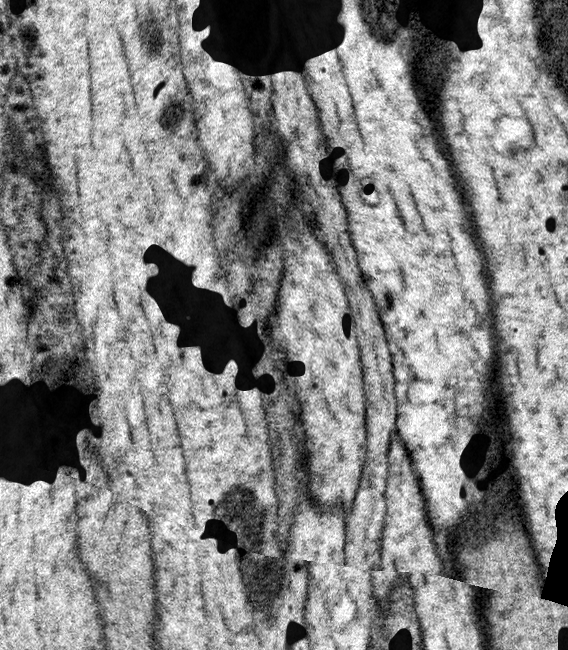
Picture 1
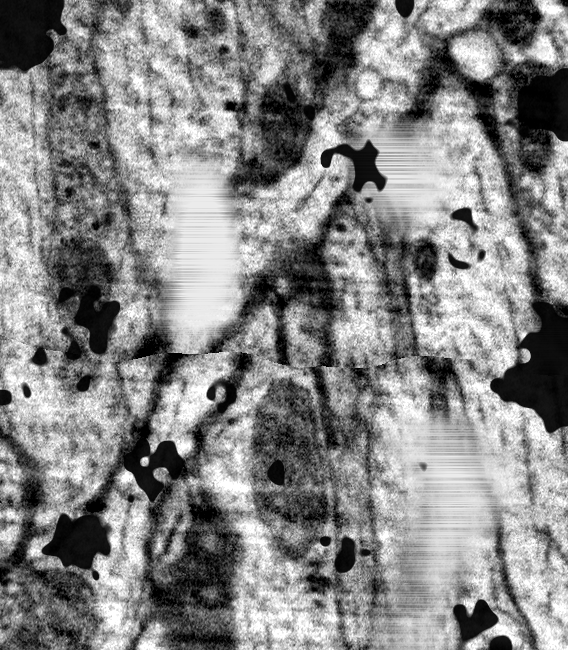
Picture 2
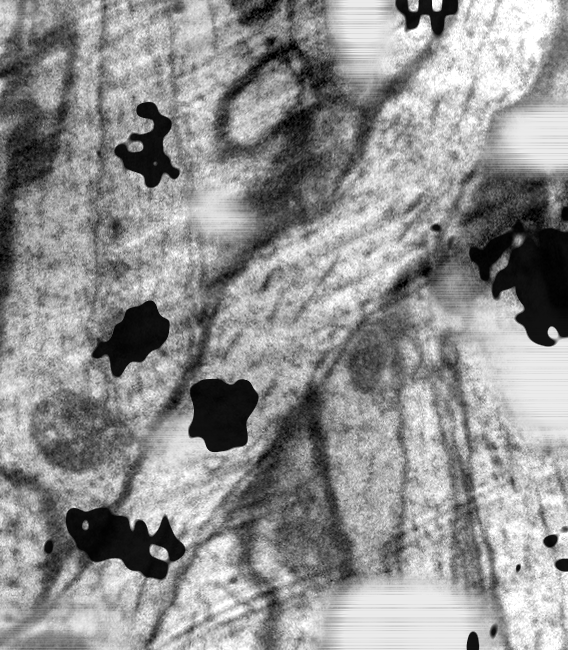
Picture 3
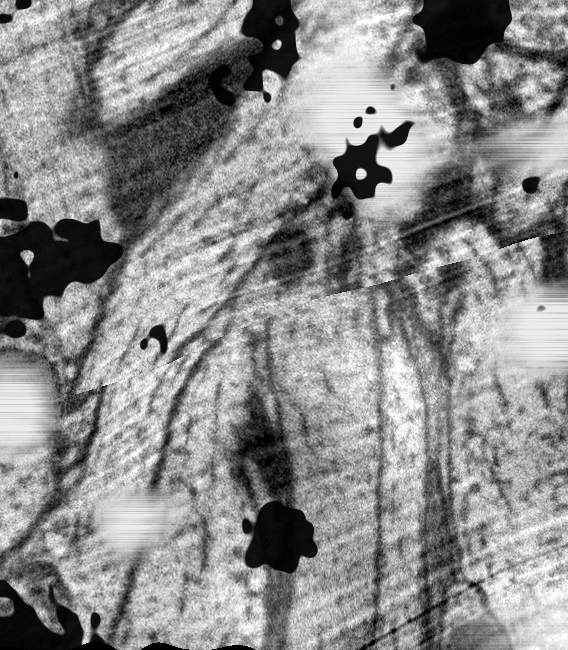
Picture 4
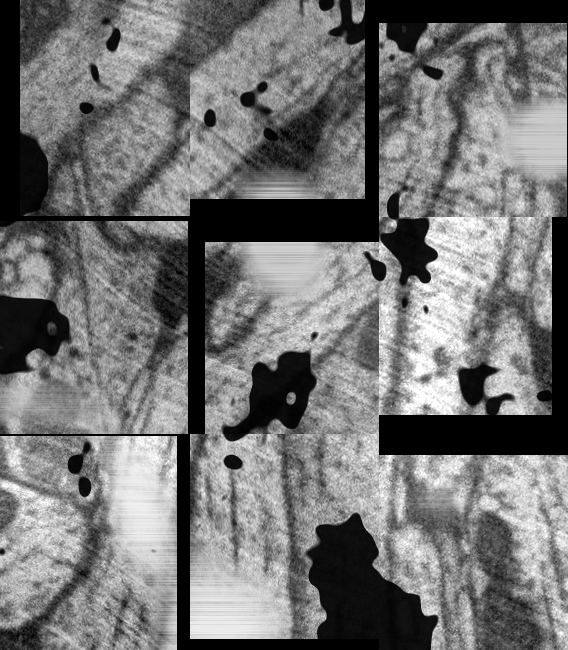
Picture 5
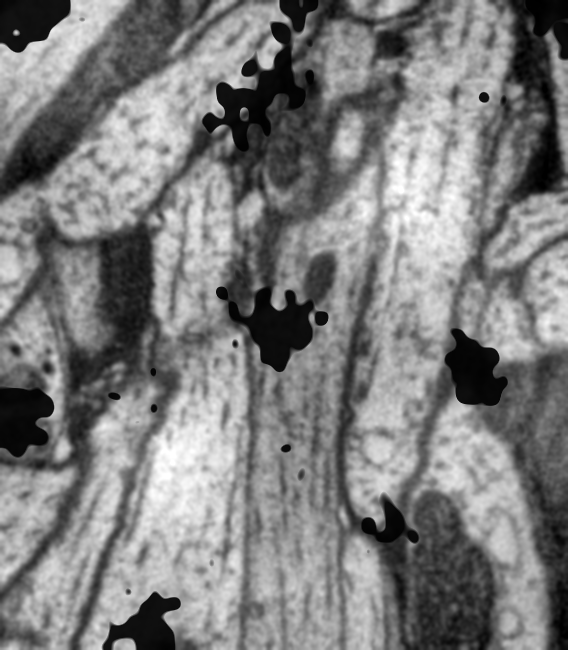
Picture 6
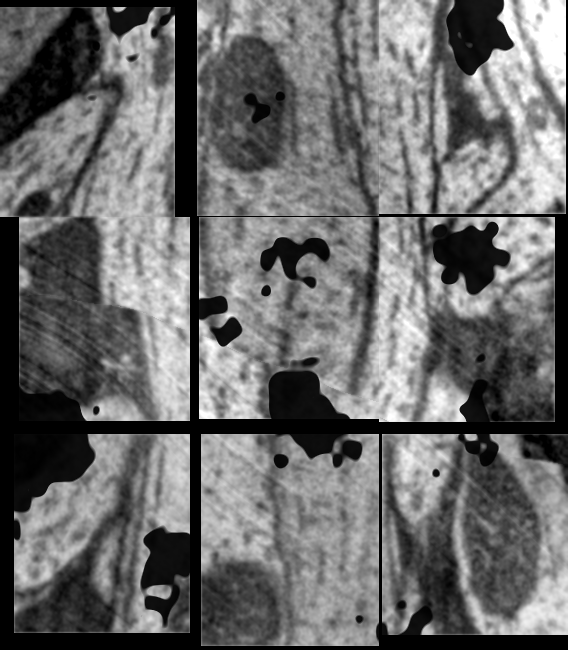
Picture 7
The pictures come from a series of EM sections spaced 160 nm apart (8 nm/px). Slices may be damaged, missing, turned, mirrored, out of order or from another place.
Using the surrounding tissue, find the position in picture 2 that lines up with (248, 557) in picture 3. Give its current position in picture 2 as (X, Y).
(228, 503)

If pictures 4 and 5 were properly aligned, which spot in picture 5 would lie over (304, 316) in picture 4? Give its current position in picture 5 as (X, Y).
(340, 432)

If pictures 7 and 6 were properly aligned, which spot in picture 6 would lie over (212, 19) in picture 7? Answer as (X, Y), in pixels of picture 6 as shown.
(259, 48)

